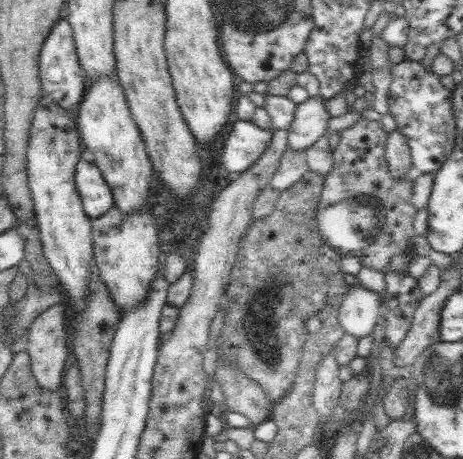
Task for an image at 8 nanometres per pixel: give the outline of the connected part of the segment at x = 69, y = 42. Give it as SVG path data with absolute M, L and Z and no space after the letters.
M62 17L52 25L52 30L41 47L38 66L43 93L51 96L57 105L68 111L72 111L70 110L72 107L80 104L86 93L88 80L86 71L77 58L72 27Z

